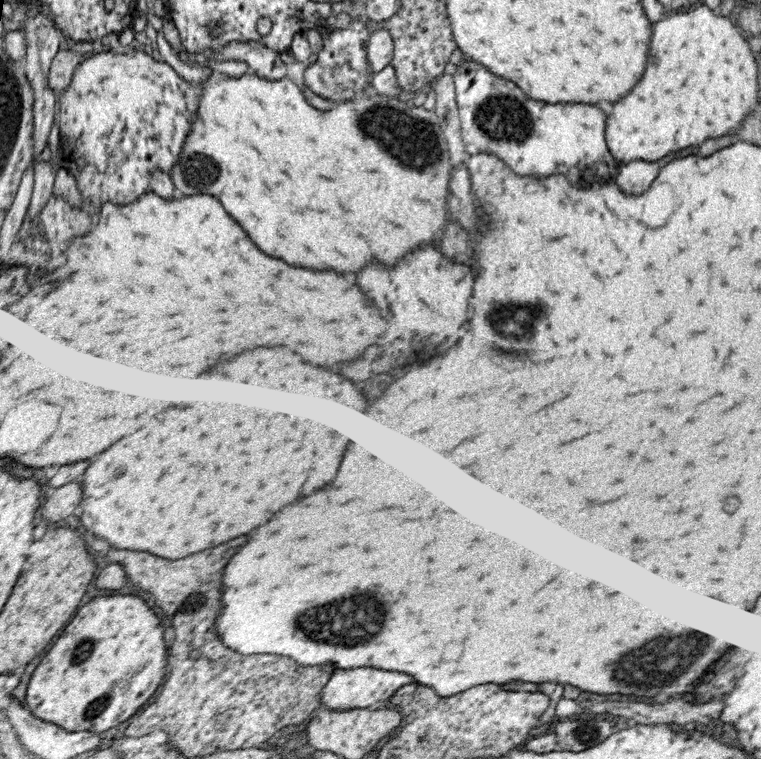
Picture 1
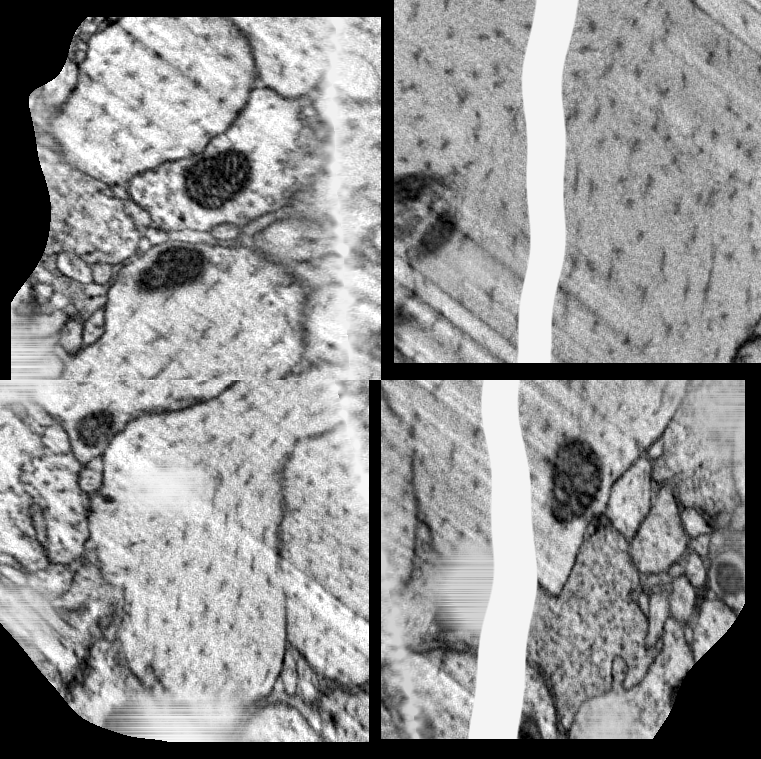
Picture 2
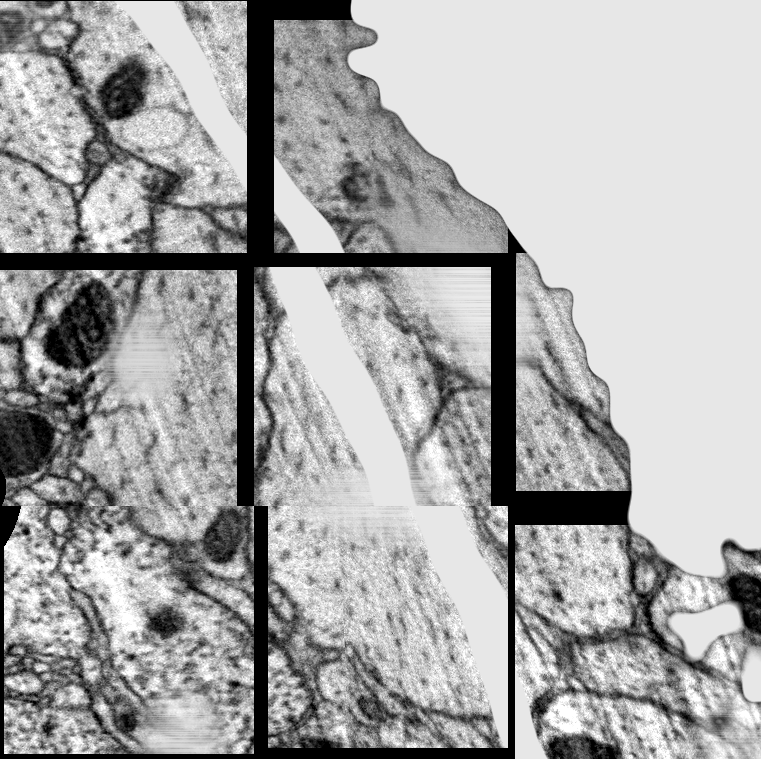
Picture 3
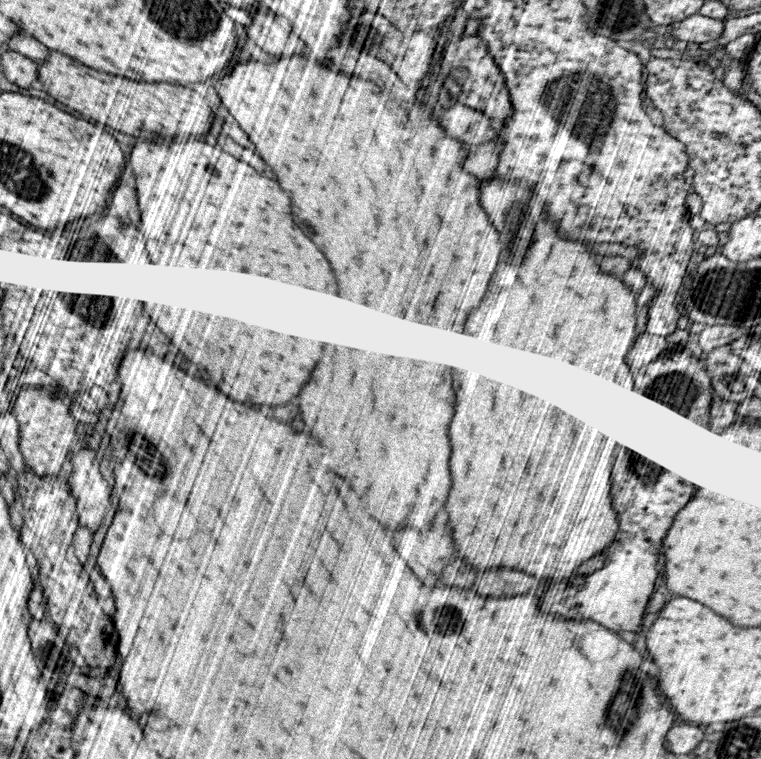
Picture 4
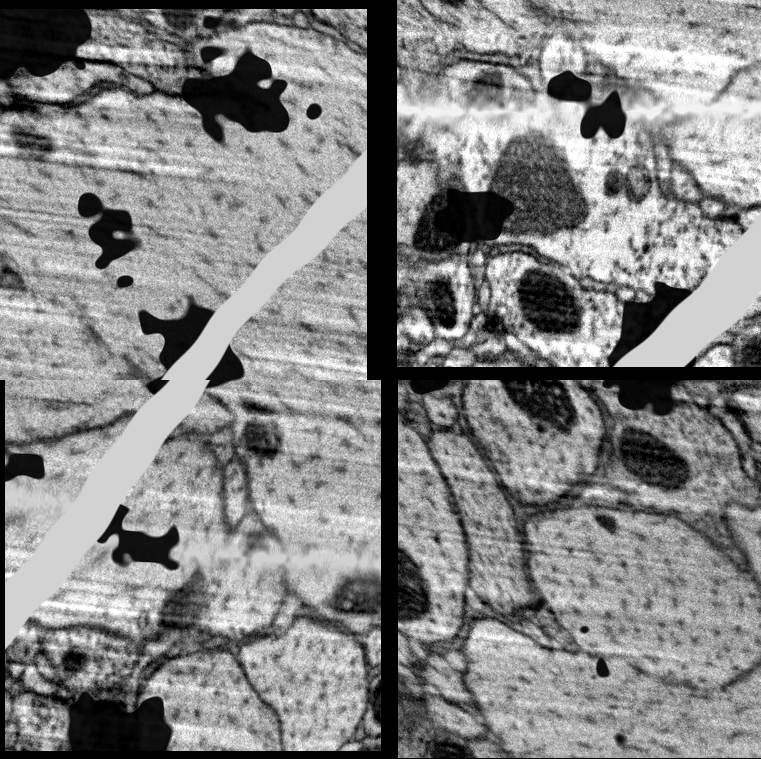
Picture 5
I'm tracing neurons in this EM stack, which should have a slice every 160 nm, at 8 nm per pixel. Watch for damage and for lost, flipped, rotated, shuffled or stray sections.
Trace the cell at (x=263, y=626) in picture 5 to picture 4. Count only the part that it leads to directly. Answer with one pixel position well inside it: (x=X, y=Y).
(x=653, y=476)

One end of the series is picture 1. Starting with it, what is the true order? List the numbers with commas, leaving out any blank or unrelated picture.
1, 2, 3, 4, 5

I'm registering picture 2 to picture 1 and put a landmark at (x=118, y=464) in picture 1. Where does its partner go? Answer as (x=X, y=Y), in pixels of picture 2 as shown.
(x=297, y=628)

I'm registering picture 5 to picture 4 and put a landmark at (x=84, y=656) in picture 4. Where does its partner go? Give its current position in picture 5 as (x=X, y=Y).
(x=193, y=61)

